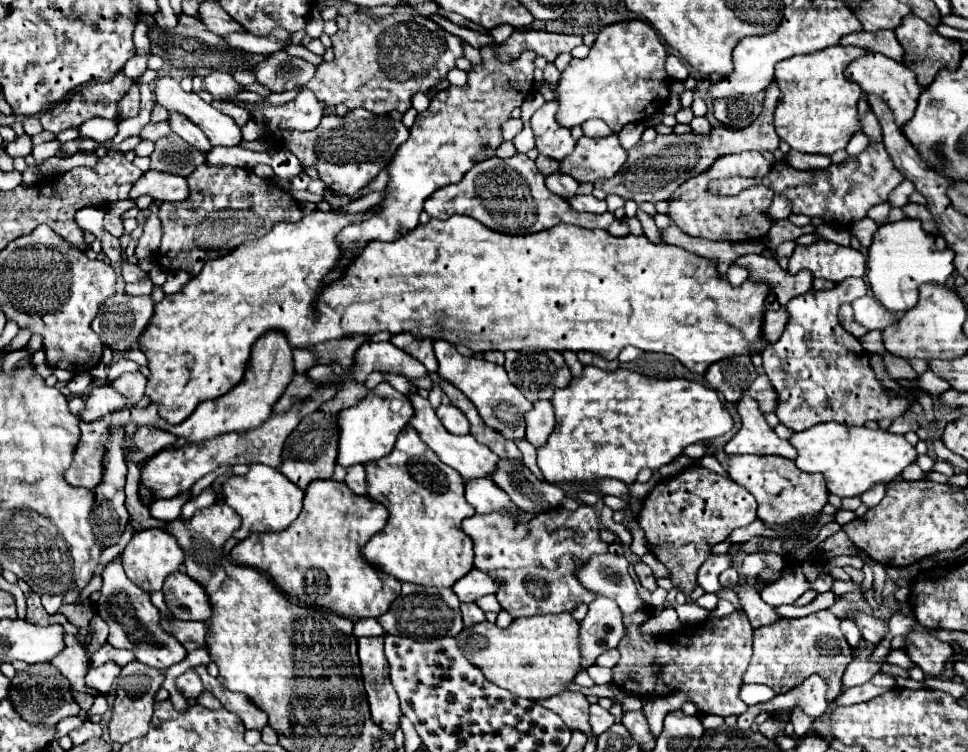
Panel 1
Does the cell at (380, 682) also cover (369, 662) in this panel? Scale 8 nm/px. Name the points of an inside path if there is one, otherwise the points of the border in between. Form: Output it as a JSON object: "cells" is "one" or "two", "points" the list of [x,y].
{"cells":"one","points":[[379,669]]}

